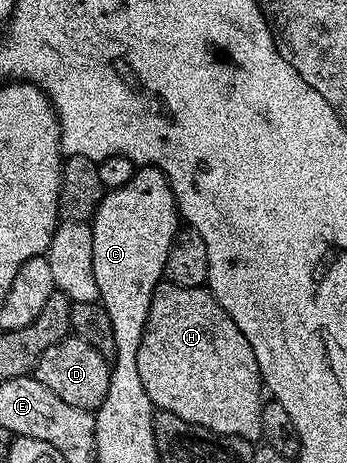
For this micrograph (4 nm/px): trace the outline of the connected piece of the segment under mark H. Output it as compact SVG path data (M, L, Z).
M170 282L160 283L151 296L141 350L137 350L137 370L141 370L141 382L145 382L145 390L158 411L177 414L177 418L208 428L218 436L236 436L252 442L262 437L265 385L253 346L249 346L249 338L245 338L237 322L233 322L218 298L206 287L186 288Z

